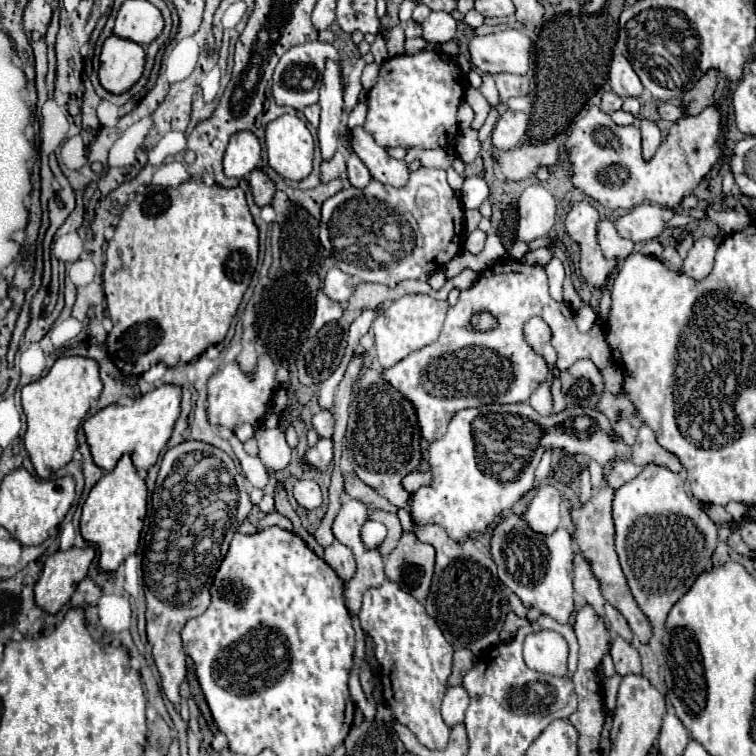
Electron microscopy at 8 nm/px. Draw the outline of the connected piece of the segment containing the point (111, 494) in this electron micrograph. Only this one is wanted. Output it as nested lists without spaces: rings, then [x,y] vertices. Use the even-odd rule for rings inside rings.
[[[122,456],[116,468],[104,474],[96,486],[90,490],[80,518],[82,538],[100,550],[100,568],[102,570],[116,570],[126,556],[137,552],[140,542],[140,532],[146,518],[146,500],[148,488],[146,480],[138,476],[132,458]]]

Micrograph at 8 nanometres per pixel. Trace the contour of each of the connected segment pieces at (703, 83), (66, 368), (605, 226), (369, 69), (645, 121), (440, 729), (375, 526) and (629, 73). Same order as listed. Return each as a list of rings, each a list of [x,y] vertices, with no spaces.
[[[712,68],[684,94],[686,114],[700,114],[706,106],[712,106],[716,84],[718,84],[718,72]]]
[[[60,356],[44,378],[22,388],[22,408],[28,422],[24,444],[40,478],[50,478],[58,468],[72,460],[72,454],[78,448],[78,426],[92,402],[100,398],[100,392],[100,366],[96,360],[84,356]]]
[[[604,218],[598,224],[598,242],[600,242],[600,248],[602,248],[606,258],[620,258],[620,260],[630,256],[634,252],[634,246],[636,246],[632,240],[624,240],[616,232],[616,224],[608,218]]]
[[[372,62],[372,64],[368,64],[368,66],[364,68],[364,72],[362,72],[362,86],[364,86],[366,90],[370,90],[372,84],[376,82],[378,70],[380,70],[380,66],[378,66],[376,62]]]
[[[642,118],[640,120],[640,132],[642,132],[642,154],[644,158],[652,158],[654,152],[658,150],[662,136],[660,136],[660,128],[656,126],[656,122],[652,118]]]
[[[386,580],[380,588],[370,588],[364,594],[358,618],[362,630],[374,640],[374,656],[382,666],[382,692],[386,706],[422,746],[428,750],[444,750],[450,728],[442,720],[440,704],[448,688],[454,648],[446,642],[424,606],[392,580]]]
[[[368,520],[362,528],[361,535],[366,548],[376,548],[382,544],[382,540],[386,536],[386,528],[380,522]]]
[[[616,56],[610,64],[610,73],[608,78],[612,90],[624,100],[630,96],[640,96],[642,94],[642,82],[632,70],[630,62],[624,56]]]

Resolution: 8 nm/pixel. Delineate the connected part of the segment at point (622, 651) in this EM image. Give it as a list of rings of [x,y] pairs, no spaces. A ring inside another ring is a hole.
[[[620,636],[614,638],[614,644],[610,648],[610,656],[612,656],[616,672],[620,676],[640,674],[640,656],[638,656],[638,650],[632,644],[628,644],[624,638],[620,638]]]

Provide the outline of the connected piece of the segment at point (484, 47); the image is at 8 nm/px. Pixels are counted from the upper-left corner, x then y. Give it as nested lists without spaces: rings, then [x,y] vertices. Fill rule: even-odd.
[[[518,30],[474,36],[470,42],[470,58],[480,72],[486,74],[526,74],[530,70],[532,40]]]

